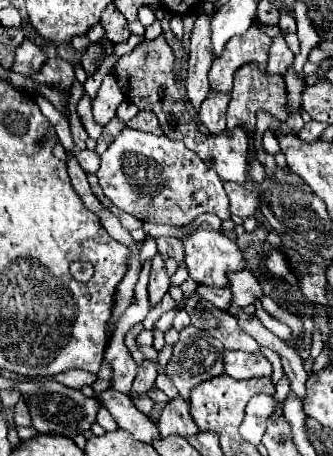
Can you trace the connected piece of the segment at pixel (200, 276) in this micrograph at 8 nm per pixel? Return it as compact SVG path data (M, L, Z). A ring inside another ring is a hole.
M207 223L201 225L199 229L189 231L189 237L183 239L183 247L185 247L185 263L189 267L189 277L201 285L229 287L227 275L245 269L245 259L243 259L241 249L237 247L237 243L233 239L229 239L225 233L213 231Z

